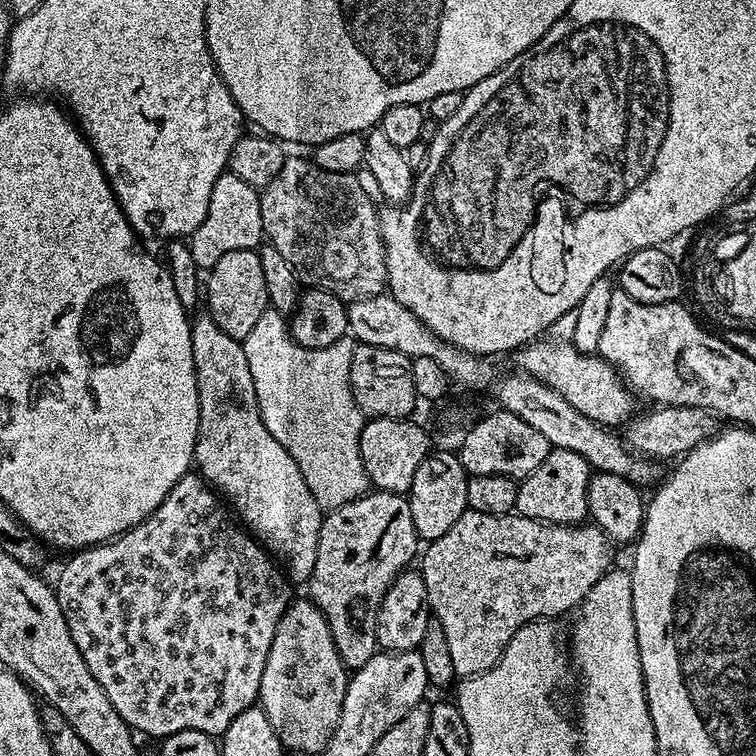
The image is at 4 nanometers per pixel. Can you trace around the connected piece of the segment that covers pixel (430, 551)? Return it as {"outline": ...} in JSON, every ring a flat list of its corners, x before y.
{"outline":[[471,510,462,513,458,522,454,522,454,526,450,526,450,530,446,530,446,534,442,534,442,538,431,541,423,549,422,559,418,564,418,571,426,582,428,607,431,615,442,622,443,633,446,634,447,646,450,649,451,661,454,662,457,677,471,677,490,670,502,658,507,644,514,634,517,634,520,627,524,627,532,621,547,621,549,618,555,618,554,616,560,616,563,612,570,611,571,608,572,611,579,609,595,583,613,567,612,549,614,549,613,542,608,539,607,534,600,527,592,522,581,522,573,526,570,524,546,524,543,520,526,518,519,514,499,516,498,514,478,514]]}

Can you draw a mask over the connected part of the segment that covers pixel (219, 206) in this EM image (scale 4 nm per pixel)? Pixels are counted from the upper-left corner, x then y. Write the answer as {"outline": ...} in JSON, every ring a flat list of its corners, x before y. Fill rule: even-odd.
{"outline":[[225,170,214,182,214,190,210,194,210,210,206,210,206,218,198,230,190,237,190,247,197,269,207,270,222,258,222,254,230,254,230,250,256,250,265,239,262,224,262,206,260,192,251,188,242,178,238,178,230,170]]}

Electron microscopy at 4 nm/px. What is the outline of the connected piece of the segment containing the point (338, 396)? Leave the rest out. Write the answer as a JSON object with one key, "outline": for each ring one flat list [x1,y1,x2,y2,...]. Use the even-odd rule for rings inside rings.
{"outline":[[270,306,258,317,258,322,250,326,250,334,246,334,242,343,246,362,250,366,250,378,254,378,262,422,266,422,266,430,270,430,272,437,286,446,290,458,298,462,298,470,302,470,302,478,306,478,306,486,310,486,310,494,314,494,321,509,341,508,343,504,365,495,370,485,362,466,360,435,366,417,358,410,350,386,353,341,345,338,334,342,334,346,304,348,290,334,290,324,285,313]]}

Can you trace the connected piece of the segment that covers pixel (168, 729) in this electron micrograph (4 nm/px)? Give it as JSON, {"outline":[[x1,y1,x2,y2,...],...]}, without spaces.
{"outline":[[199,474,183,476,174,486,174,490,166,494,158,510,151,512,141,524,134,525,128,532,122,533,115,540,108,540,105,544,73,551,69,555,72,557,65,562,60,577,54,580,56,601,66,618,70,638,74,638,78,654,82,654,82,662,90,666,94,682,98,682,98,686,106,690,110,706,114,706,114,710,118,710,118,714,128,723,133,733,141,737,144,735,163,738,170,734,178,734,178,730,198,730,210,737,220,738,230,726,230,722,234,722,234,718,242,714,242,710,253,707,259,701,262,670,266,670,266,658,270,654,270,645,274,643,274,630,278,630,282,614,294,599,292,593,294,588,275,559,266,551,263,543,253,539,233,519,230,512,228,517,227,511,229,512,229,509,222,503,221,497,209,487,203,476]]}

